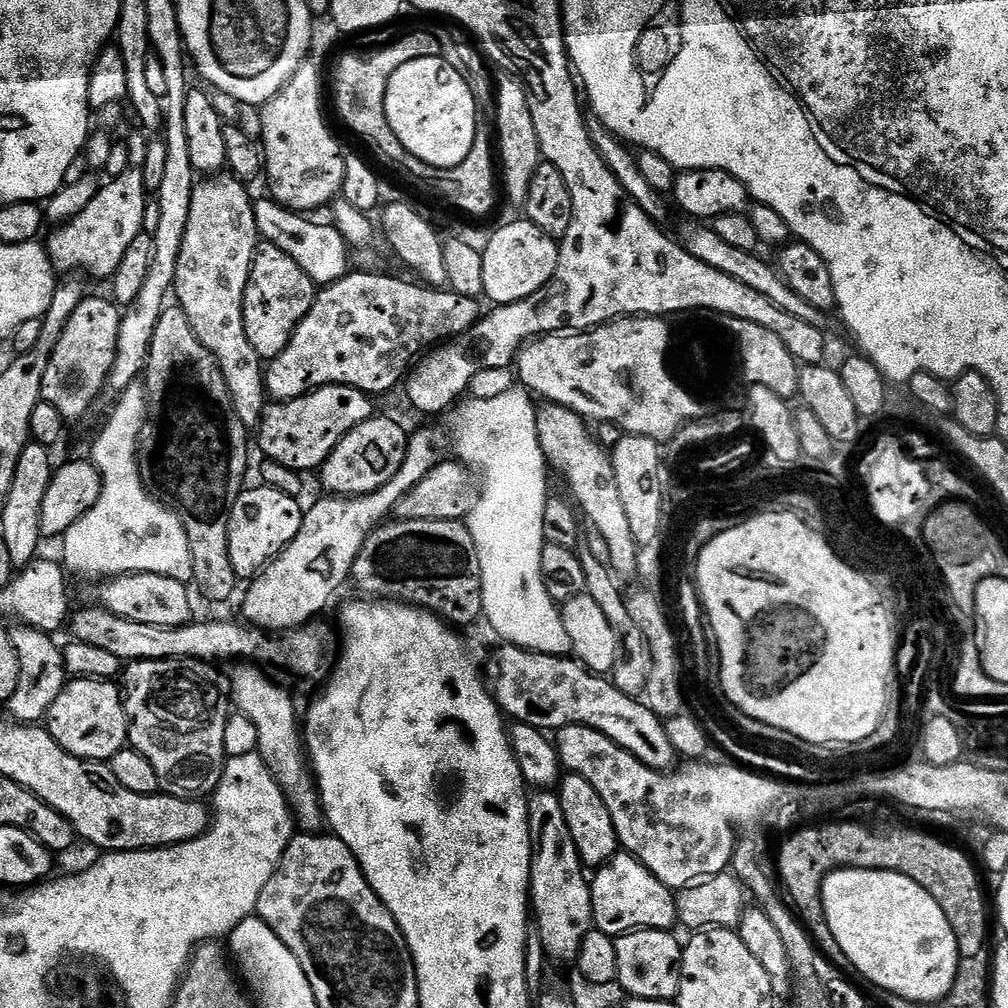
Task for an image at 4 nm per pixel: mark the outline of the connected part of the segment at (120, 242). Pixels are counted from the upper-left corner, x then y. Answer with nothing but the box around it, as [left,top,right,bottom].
[46,150,150,278]

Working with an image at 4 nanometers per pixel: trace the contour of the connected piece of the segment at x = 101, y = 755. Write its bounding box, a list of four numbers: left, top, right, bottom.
[46,678,128,762]

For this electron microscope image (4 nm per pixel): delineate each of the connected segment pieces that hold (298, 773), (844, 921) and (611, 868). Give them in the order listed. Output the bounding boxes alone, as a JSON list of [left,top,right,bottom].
[[230,662,325,834],[820,868,960,1006],[590,850,677,938]]

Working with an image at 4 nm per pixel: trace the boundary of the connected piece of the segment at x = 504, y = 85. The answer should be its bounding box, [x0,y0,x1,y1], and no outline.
[495,74,542,206]

